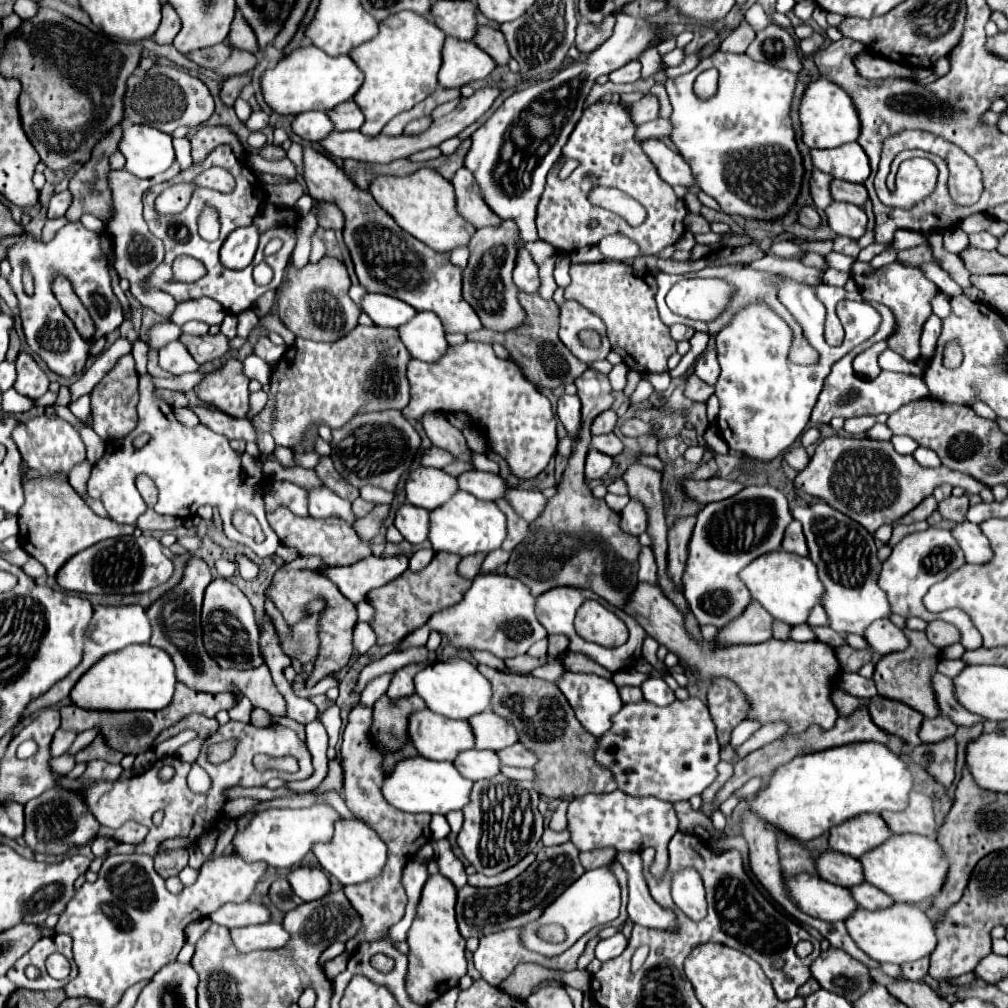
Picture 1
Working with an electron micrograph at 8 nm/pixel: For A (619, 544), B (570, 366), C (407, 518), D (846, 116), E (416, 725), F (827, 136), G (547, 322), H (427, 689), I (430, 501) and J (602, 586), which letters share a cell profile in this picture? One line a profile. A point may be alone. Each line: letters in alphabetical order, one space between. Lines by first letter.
A J
B G
C
D F
E
H
I

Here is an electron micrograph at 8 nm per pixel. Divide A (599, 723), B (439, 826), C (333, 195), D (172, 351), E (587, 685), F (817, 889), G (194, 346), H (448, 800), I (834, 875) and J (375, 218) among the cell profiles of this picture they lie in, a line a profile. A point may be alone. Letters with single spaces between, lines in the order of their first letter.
A E
B
C J
D
F
G
H
I

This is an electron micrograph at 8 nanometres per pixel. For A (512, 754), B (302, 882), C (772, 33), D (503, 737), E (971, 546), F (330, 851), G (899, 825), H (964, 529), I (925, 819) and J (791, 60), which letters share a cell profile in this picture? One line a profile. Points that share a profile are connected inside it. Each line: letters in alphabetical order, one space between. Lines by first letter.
A
B
C J
D
E H
F
G I

